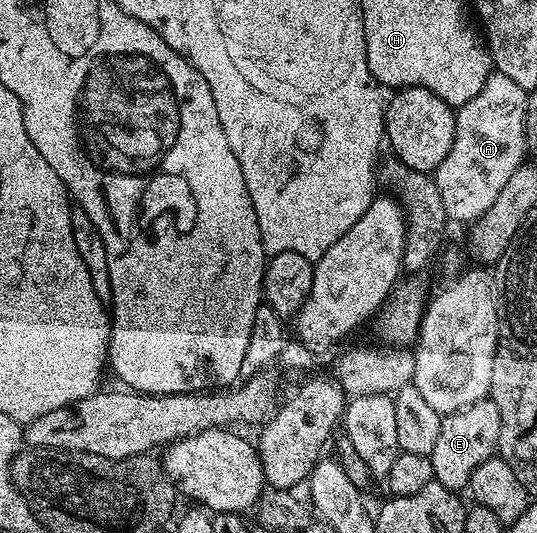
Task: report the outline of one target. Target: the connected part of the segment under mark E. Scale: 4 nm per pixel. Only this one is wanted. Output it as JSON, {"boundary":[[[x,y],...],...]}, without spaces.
{"boundary":[[[489,397],[454,411],[452,415],[443,416],[441,430],[431,454],[434,482],[445,485],[445,489],[450,491],[462,492],[462,487],[464,490],[471,482],[473,469],[477,469],[481,461],[496,454],[500,433],[501,413],[497,413],[497,405]]]}

